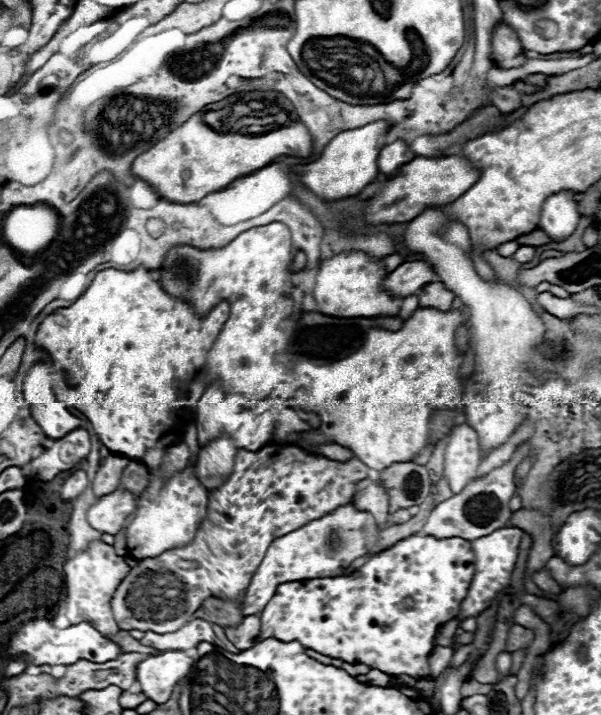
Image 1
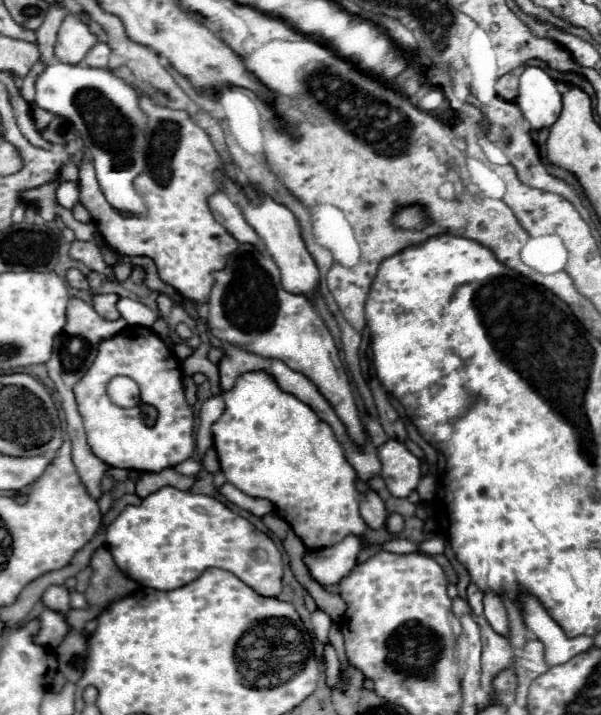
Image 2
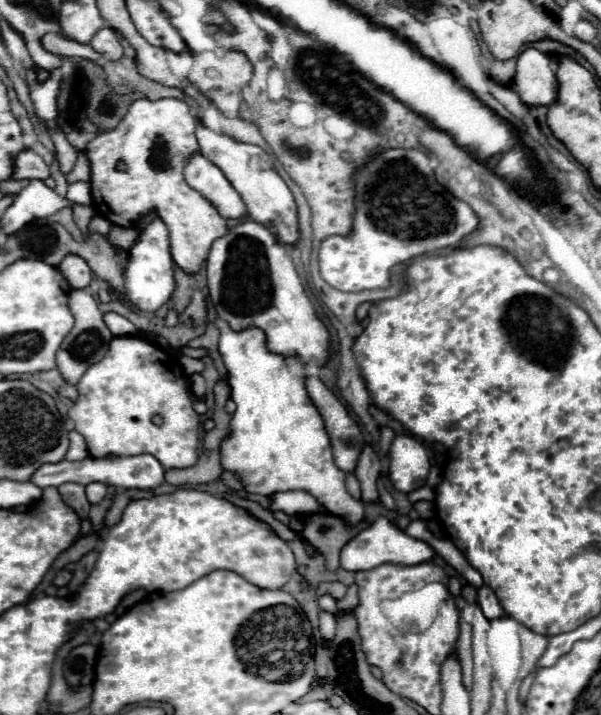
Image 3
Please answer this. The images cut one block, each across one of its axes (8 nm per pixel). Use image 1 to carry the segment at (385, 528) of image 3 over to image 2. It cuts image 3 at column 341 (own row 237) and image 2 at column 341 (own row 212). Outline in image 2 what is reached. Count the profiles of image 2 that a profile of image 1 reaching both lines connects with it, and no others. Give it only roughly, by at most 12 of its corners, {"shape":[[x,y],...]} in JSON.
{"shape":[[346,536],[336,546],[306,554],[322,584],[338,584],[356,566],[364,544]]}

